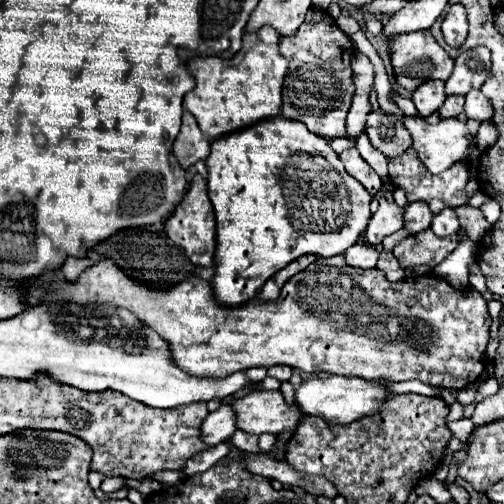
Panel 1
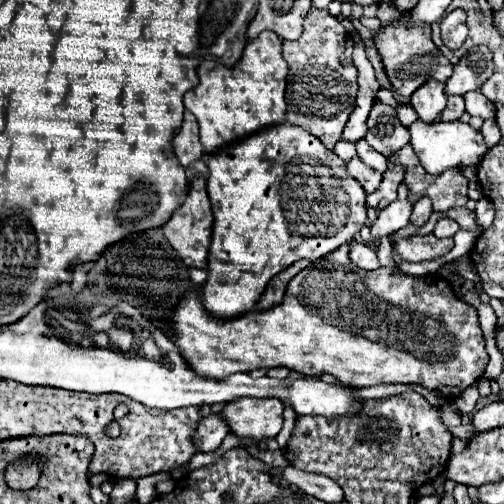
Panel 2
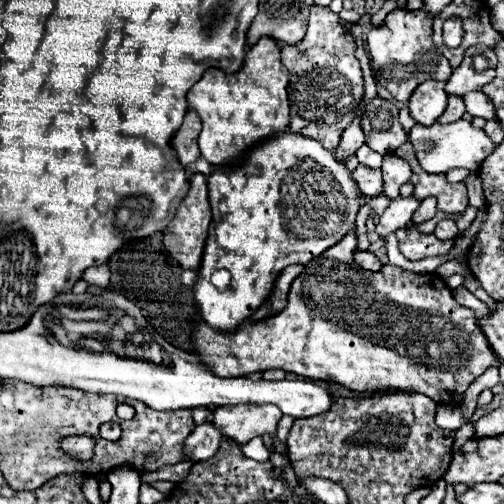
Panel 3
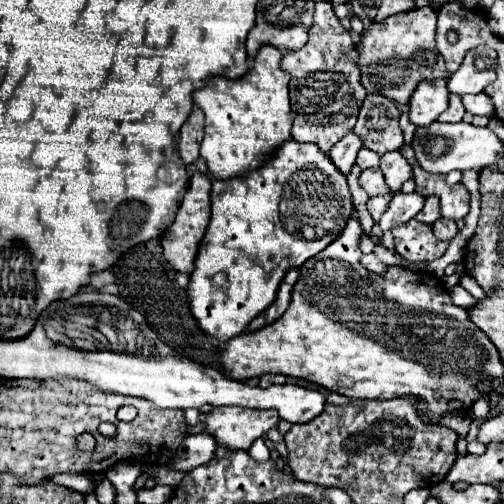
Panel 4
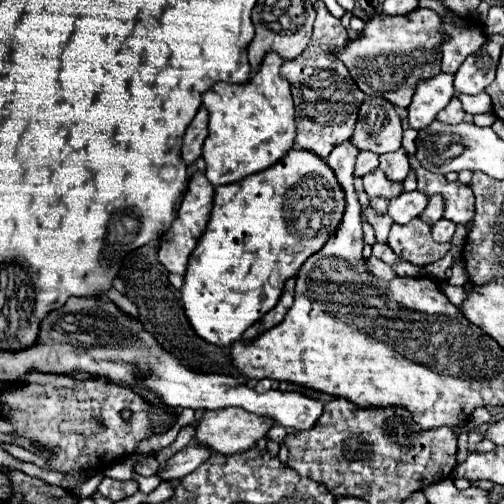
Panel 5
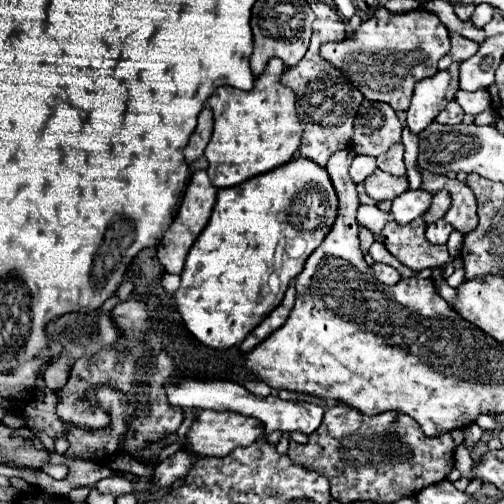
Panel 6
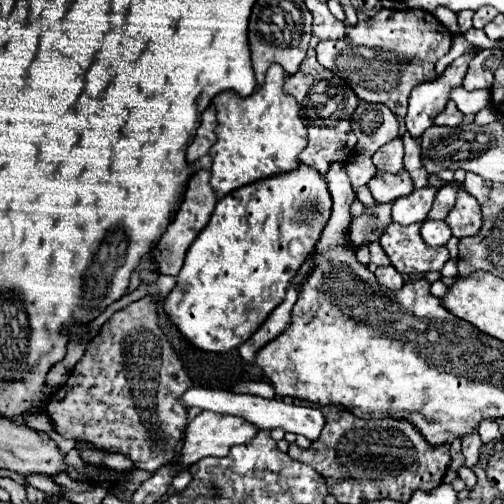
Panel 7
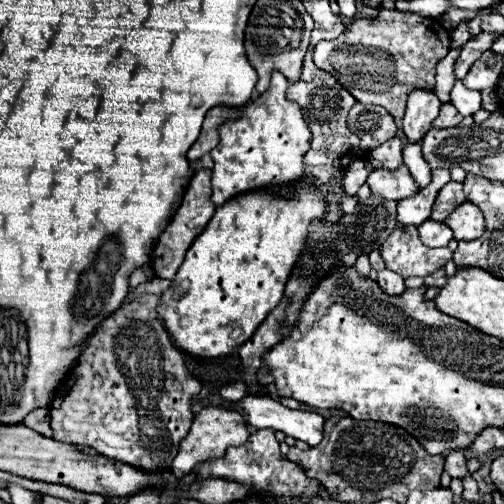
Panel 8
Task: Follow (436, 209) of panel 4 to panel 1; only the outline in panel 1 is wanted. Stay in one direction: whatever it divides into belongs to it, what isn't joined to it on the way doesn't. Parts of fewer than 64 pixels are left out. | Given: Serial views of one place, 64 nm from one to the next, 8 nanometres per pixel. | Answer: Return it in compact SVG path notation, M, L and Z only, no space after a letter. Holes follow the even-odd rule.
M412 202L412 204L406 206L406 210L404 210L404 228L410 234L418 234L418 232L430 228L430 222L432 222L432 212L430 212L428 204Z

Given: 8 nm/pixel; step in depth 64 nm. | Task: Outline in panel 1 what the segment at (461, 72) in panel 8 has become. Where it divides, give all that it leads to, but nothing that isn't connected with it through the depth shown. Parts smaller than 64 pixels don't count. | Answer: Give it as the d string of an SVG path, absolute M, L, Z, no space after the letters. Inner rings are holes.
M430 80L420 84L420 88L416 88L412 96L412 102L416 104L420 116L430 116L440 108L440 104L444 104L444 100L446 100L446 94L444 94L442 80Z

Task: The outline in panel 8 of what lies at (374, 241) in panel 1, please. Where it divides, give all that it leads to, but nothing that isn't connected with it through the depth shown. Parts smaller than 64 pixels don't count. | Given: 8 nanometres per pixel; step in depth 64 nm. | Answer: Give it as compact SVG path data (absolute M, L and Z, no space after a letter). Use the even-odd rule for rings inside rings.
M436 170L434 172L434 180L418 190L416 196L412 198L404 198L398 202L398 216L396 220L404 226L408 224L414 224L414 226L420 226L424 220L430 218L430 212L432 212L432 204L436 200L436 194L440 192L440 188L451 181L449 170Z

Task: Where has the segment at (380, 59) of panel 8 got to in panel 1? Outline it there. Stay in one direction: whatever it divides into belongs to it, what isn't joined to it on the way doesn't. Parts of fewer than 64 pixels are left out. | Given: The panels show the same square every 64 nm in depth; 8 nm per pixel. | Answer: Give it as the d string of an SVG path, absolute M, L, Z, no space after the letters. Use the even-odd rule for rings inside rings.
M418 30L412 34L394 36L390 40L390 52L392 52L392 66L396 72L396 80L400 86L404 86L410 92L414 92L414 88L418 88L426 80L448 80L454 68L454 60L434 40L434 36L430 36L430 30Z

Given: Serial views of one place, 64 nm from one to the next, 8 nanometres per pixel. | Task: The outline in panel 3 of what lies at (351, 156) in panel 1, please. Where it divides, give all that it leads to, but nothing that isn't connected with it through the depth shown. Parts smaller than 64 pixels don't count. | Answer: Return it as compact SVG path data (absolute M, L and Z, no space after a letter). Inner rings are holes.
M358 166L352 172L352 178L356 180L358 188L366 196L378 196L382 192L382 170L372 170L366 166Z

